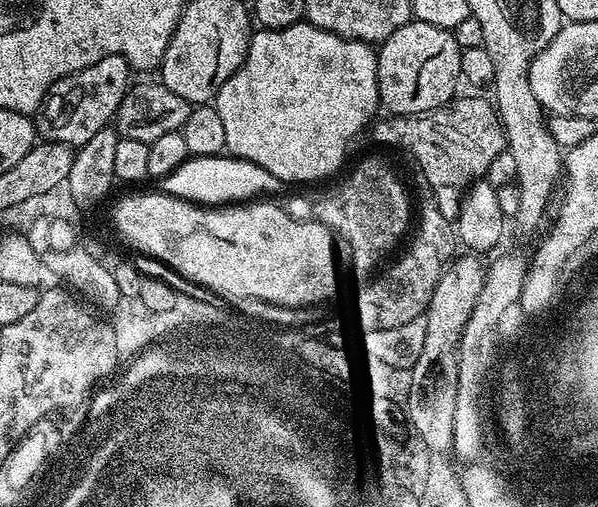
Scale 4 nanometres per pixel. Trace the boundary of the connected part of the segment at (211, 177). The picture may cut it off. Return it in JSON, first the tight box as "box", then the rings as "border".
{"box":[159,154,284,207],"border":[[[224,154],[221,156],[190,157],[177,170],[162,177],[159,188],[168,196],[208,207],[226,206],[231,203],[251,202],[267,198],[284,188],[284,181],[265,170],[263,166]]]}

